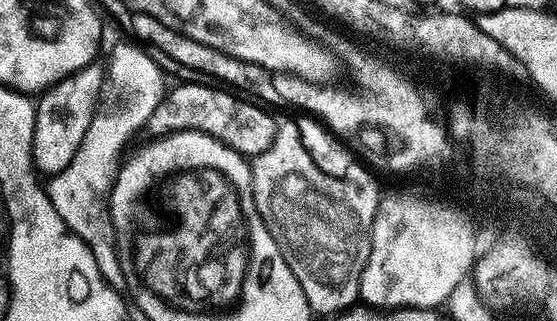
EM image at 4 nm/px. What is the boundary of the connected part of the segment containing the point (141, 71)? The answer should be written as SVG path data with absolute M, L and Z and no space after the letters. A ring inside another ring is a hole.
M131 43L113 46L106 63L106 99L96 109L90 130L86 130L86 138L82 138L82 146L78 146L74 158L70 158L70 164L55 173L49 179L52 181L46 184L50 202L54 202L70 231L86 242L96 259L98 270L109 282L121 279L116 242L112 239L112 219L108 217L107 206L112 181L122 160L120 151L131 142L132 135L139 128L147 125L150 114L154 114L166 91L159 66L147 56L149 53L139 43Z

